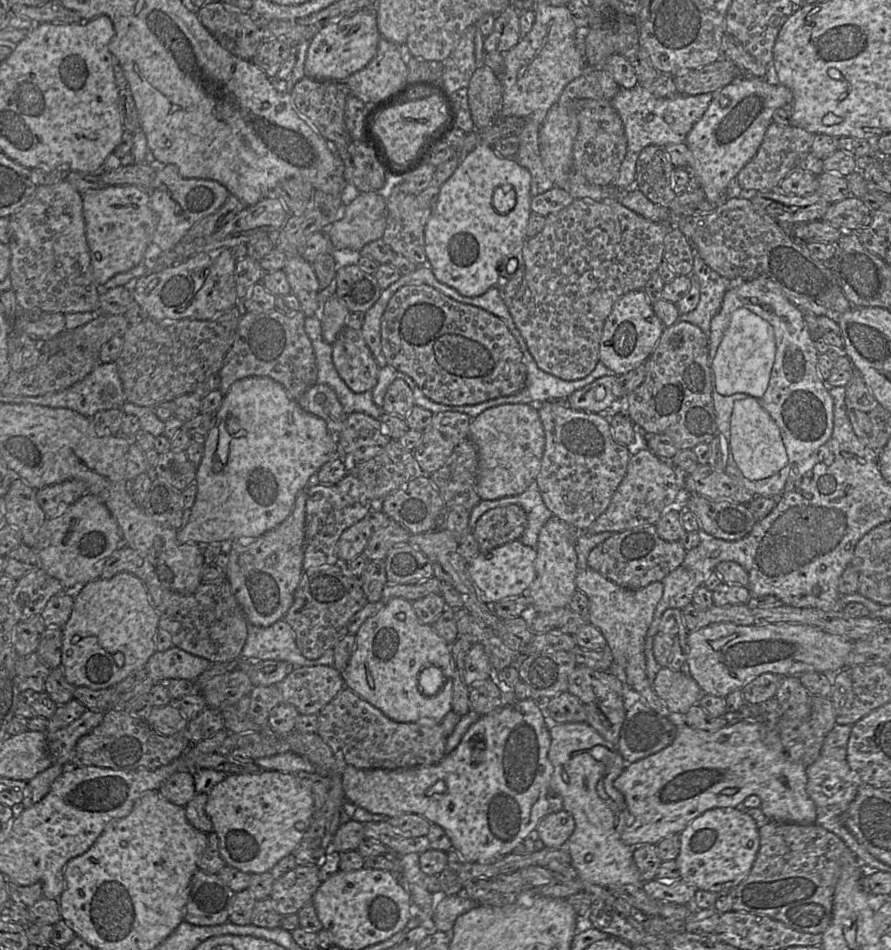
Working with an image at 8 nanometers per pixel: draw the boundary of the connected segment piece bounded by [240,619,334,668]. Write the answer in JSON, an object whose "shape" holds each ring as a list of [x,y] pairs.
{"shape":[[[283,619],[269,627],[249,624],[246,642],[240,658],[284,661],[294,668],[310,666],[333,666],[334,649],[328,649],[320,658],[305,658],[296,644],[295,632]]]}

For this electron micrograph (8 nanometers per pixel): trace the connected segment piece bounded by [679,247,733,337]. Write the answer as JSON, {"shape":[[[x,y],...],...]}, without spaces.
{"shape":[[[694,247],[692,275],[699,282],[699,303],[693,311],[680,314],[679,321],[687,321],[698,326],[708,337],[711,320],[719,312],[724,294],[733,283],[711,269]]]}

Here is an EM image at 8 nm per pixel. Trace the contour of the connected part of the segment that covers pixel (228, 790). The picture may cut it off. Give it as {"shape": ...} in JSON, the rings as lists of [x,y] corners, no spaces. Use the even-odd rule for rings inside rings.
{"shape":[[[266,770],[257,774],[228,774],[209,792],[209,798],[205,805],[205,812],[212,821],[213,830],[219,838],[219,852],[226,862],[226,865],[235,867],[242,872],[256,874],[270,871],[282,858],[293,853],[310,826],[314,812],[314,804],[311,791],[296,774]]]}

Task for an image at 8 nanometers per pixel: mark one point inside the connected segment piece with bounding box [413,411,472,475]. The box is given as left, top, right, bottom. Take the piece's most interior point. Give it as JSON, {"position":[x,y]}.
{"position":[446,430]}

